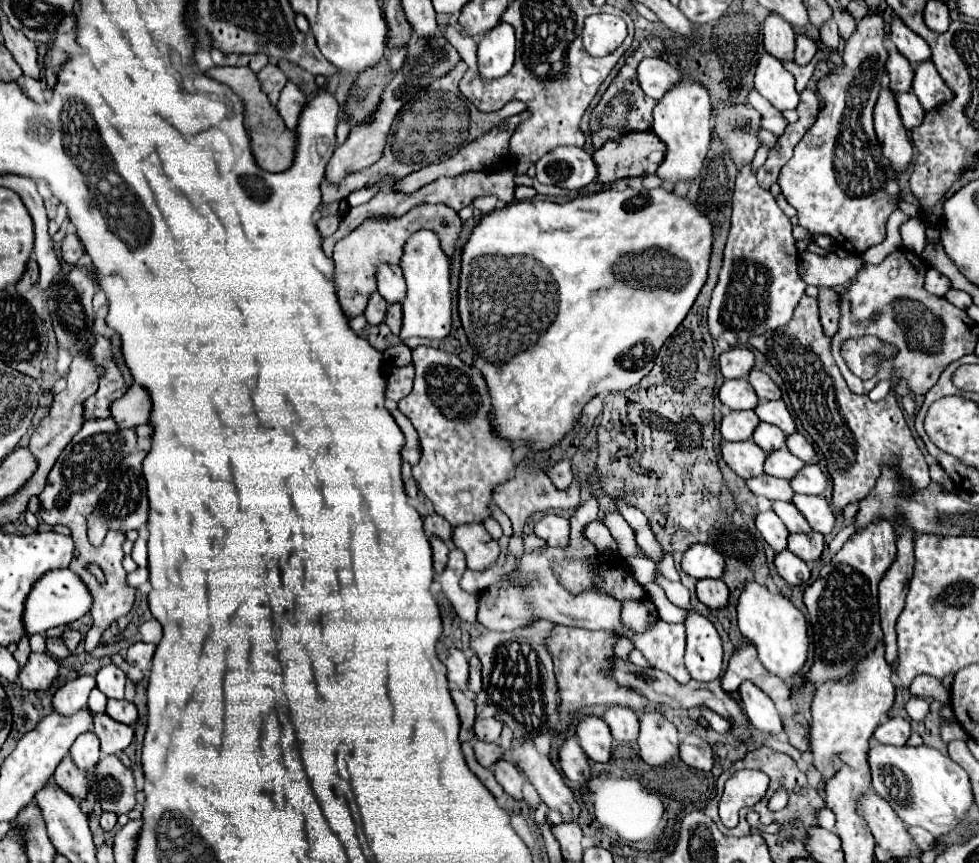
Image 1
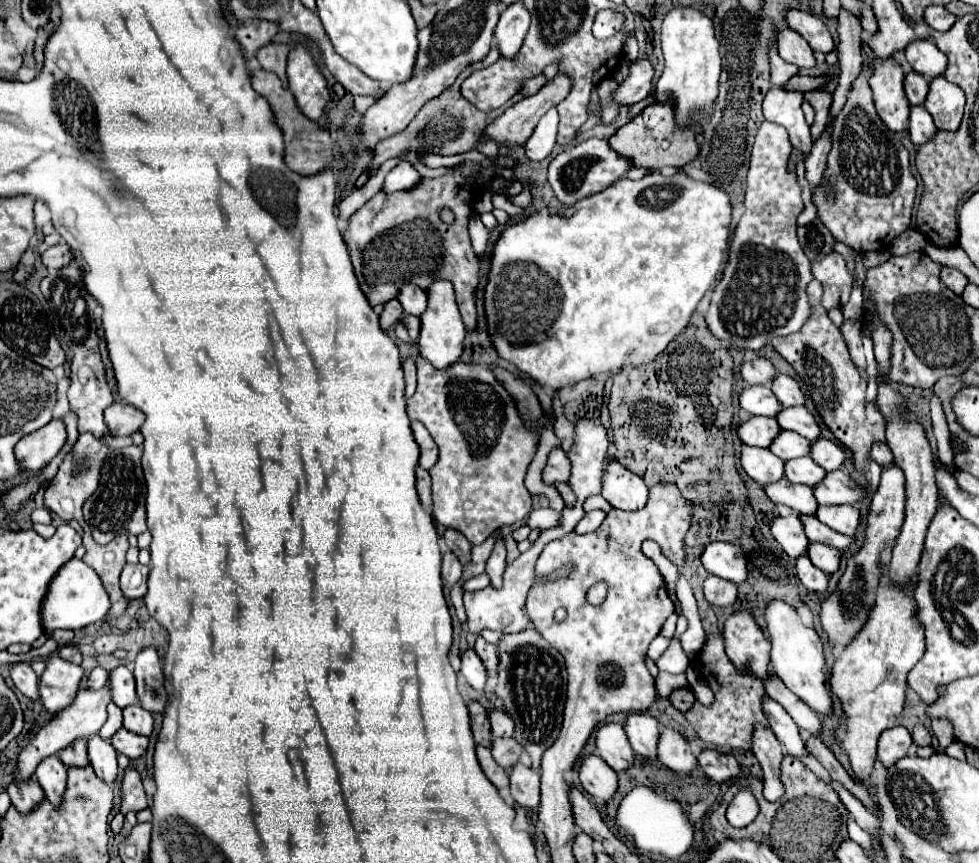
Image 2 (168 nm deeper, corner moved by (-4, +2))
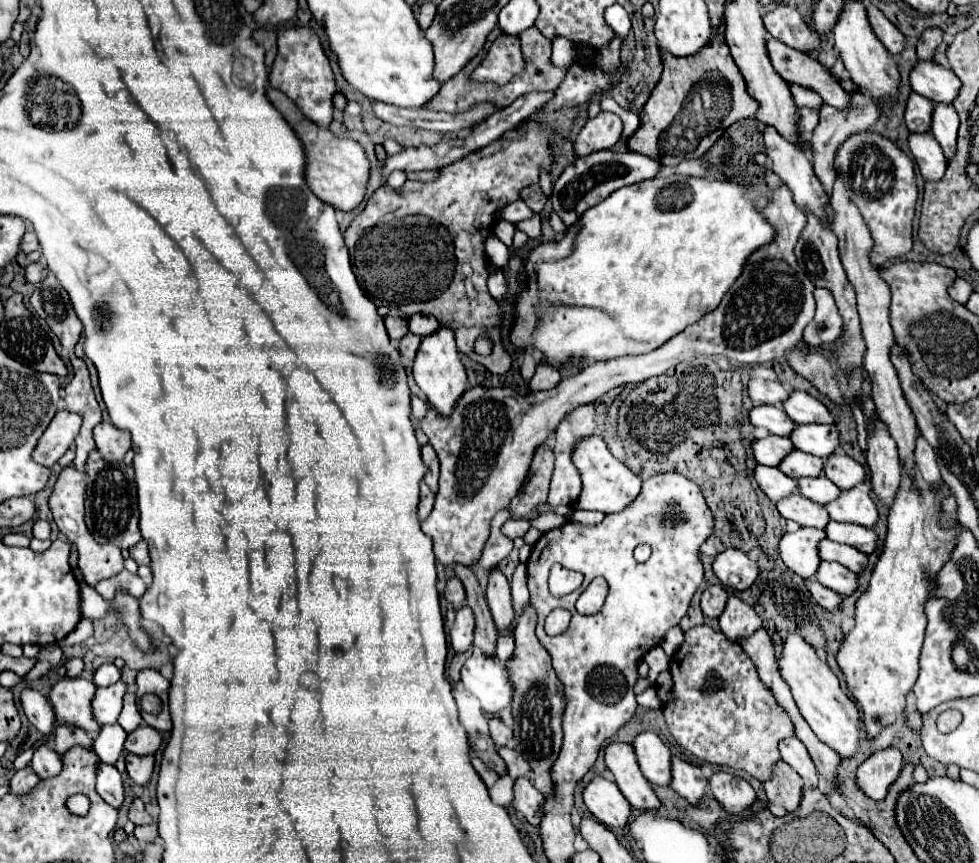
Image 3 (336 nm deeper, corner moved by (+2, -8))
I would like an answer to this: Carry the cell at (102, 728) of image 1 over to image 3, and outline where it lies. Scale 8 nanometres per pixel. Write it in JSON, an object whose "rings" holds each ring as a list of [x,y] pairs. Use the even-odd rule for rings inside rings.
{"rings":[[[127,755],[127,773],[133,779],[133,783],[145,787],[151,781],[155,767],[155,759],[151,755],[147,757],[137,757],[137,755]]]}

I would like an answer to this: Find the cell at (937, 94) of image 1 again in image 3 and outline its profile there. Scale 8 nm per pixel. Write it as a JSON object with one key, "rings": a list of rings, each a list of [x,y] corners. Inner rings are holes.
{"rings":[[[935,105],[933,135],[939,141],[947,159],[951,159],[957,151],[957,129],[959,129],[959,117],[953,105]]]}

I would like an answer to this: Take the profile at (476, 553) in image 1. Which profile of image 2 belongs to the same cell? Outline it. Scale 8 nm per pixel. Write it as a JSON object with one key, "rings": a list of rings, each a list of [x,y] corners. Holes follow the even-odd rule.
{"rings":[[[493,533],[493,535],[495,535],[495,547],[493,547],[491,557],[487,559],[485,571],[491,577],[491,585],[501,587],[501,575],[505,571],[505,541],[497,533]]]}

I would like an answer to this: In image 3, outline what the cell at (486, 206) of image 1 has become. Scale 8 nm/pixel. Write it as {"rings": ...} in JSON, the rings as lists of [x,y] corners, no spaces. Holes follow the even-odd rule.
{"rings":[[[501,219],[501,221],[495,225],[495,235],[497,235],[505,245],[511,247],[511,243],[513,243],[513,235],[515,235],[515,225],[509,223],[509,221],[503,221],[503,219]]]}

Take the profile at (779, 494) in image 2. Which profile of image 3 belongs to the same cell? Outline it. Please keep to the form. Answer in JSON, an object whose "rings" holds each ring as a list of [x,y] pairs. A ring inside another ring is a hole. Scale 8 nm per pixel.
{"rings":[[[795,493],[785,497],[785,501],[781,499],[777,503],[779,513],[785,519],[797,521],[803,527],[815,527],[815,529],[825,529],[825,525],[829,523],[829,513],[825,513],[825,507],[805,499],[803,495]]]}

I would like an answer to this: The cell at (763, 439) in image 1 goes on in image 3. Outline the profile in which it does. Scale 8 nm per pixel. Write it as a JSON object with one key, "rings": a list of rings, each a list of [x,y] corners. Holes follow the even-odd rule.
{"rings":[[[791,451],[779,465],[779,469],[789,475],[791,479],[801,479],[801,477],[819,477],[823,473],[825,459],[813,457],[809,453],[801,451]]]}

